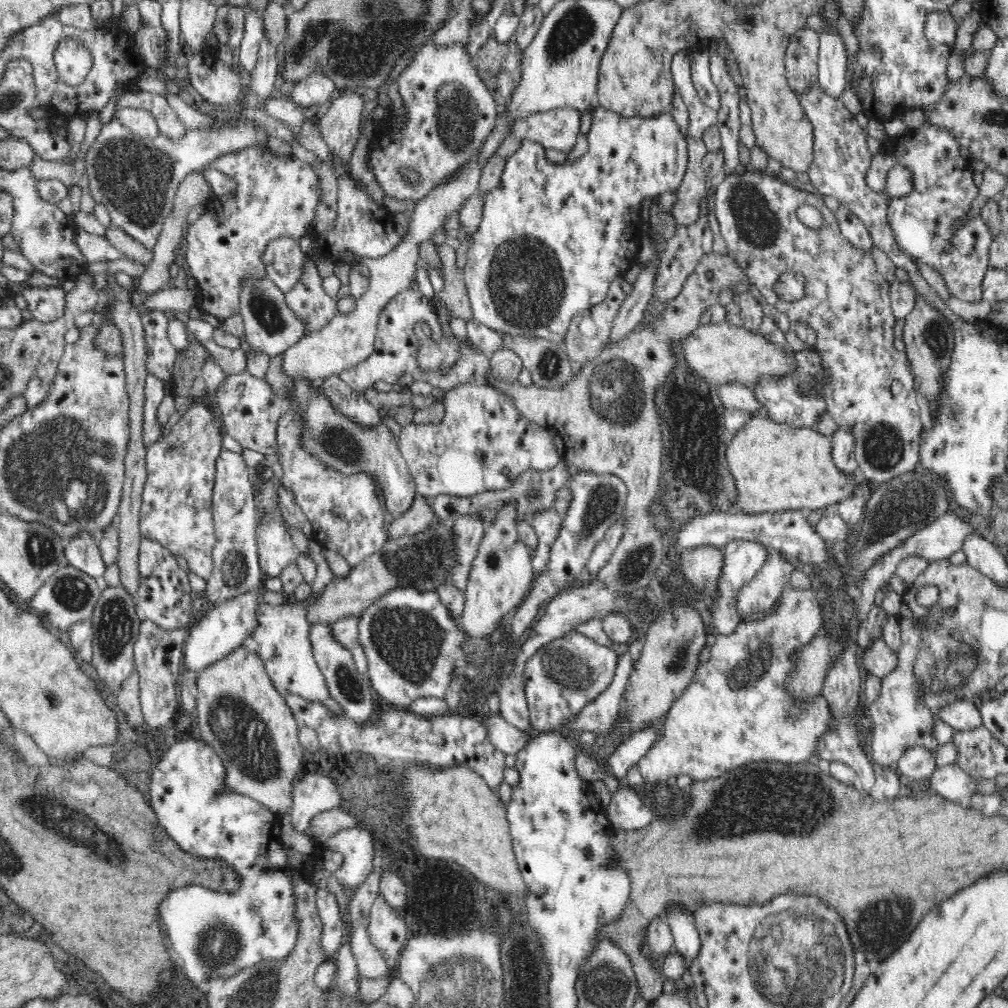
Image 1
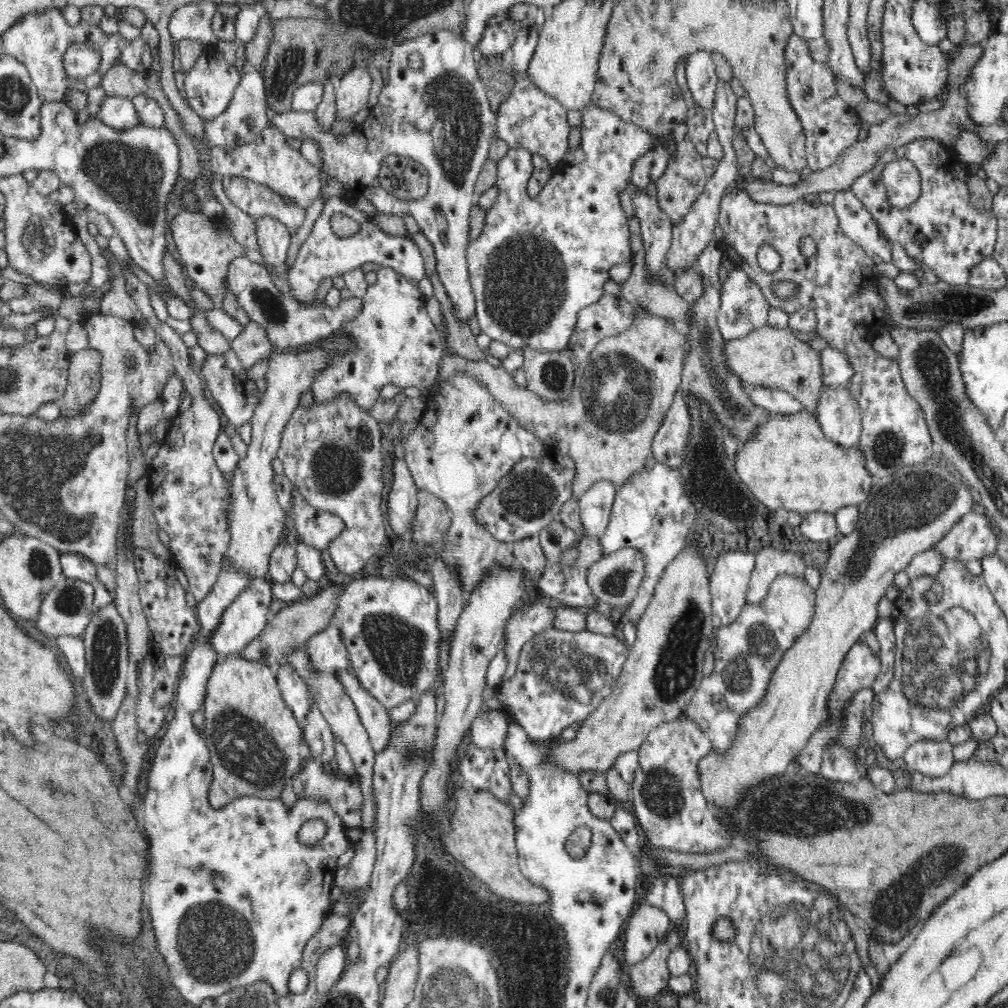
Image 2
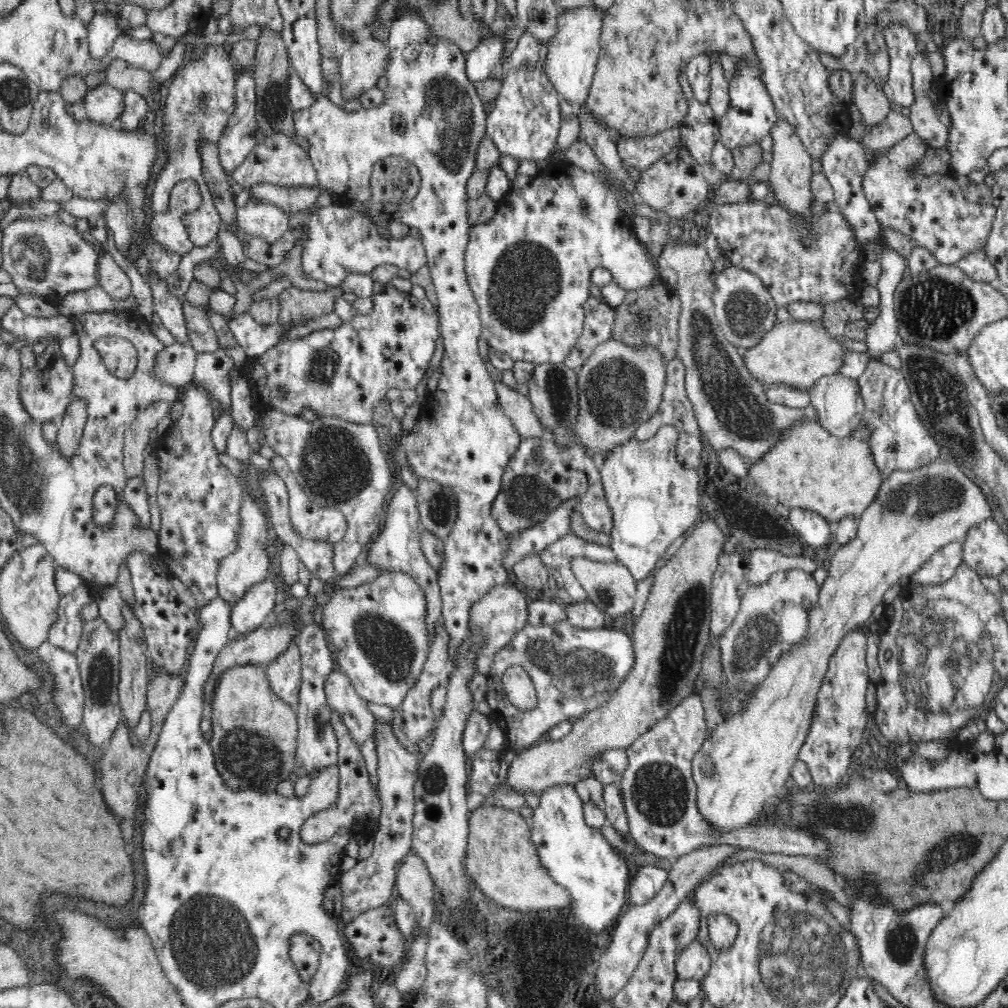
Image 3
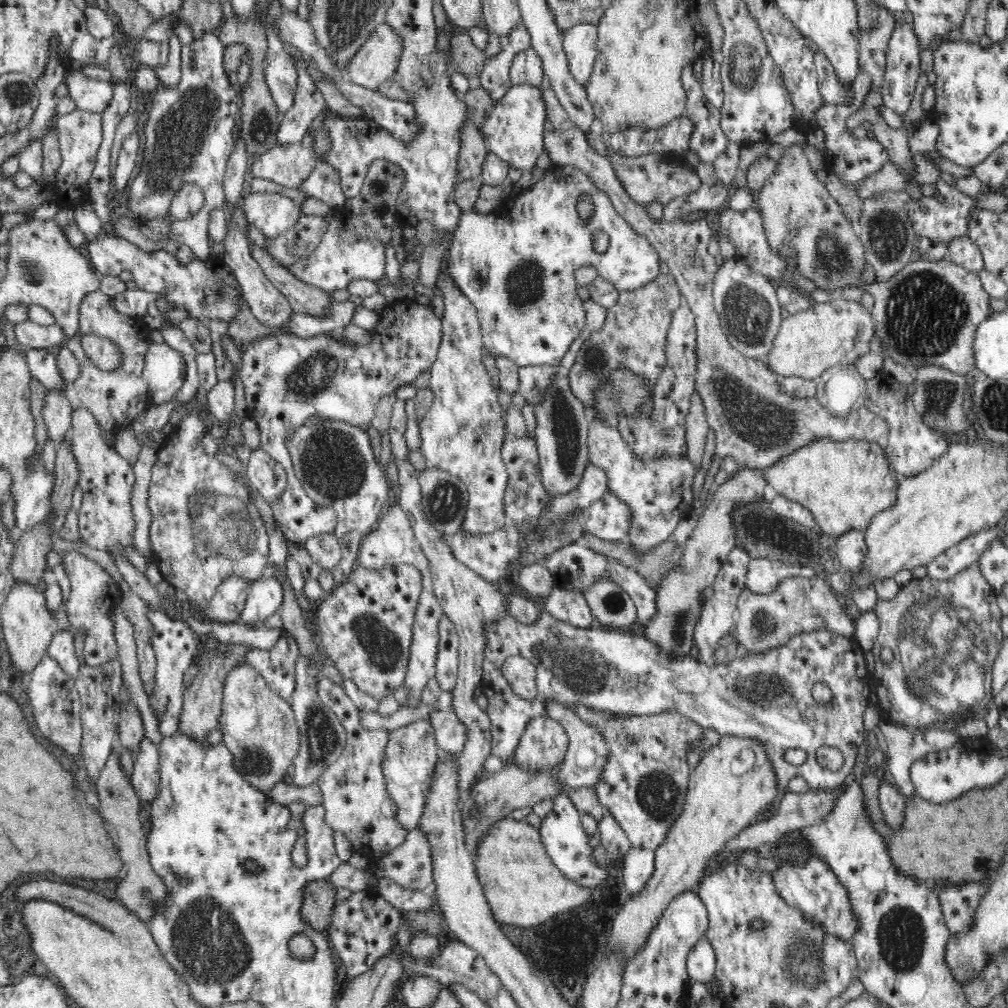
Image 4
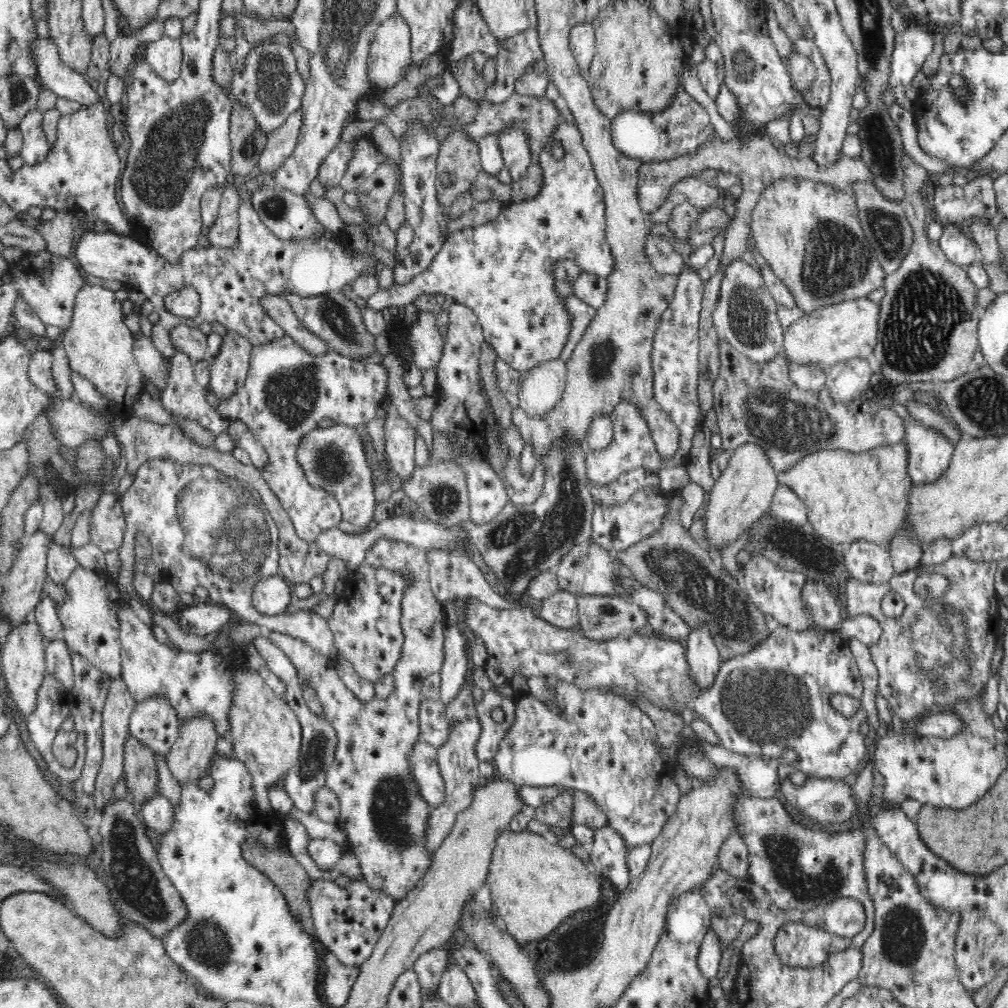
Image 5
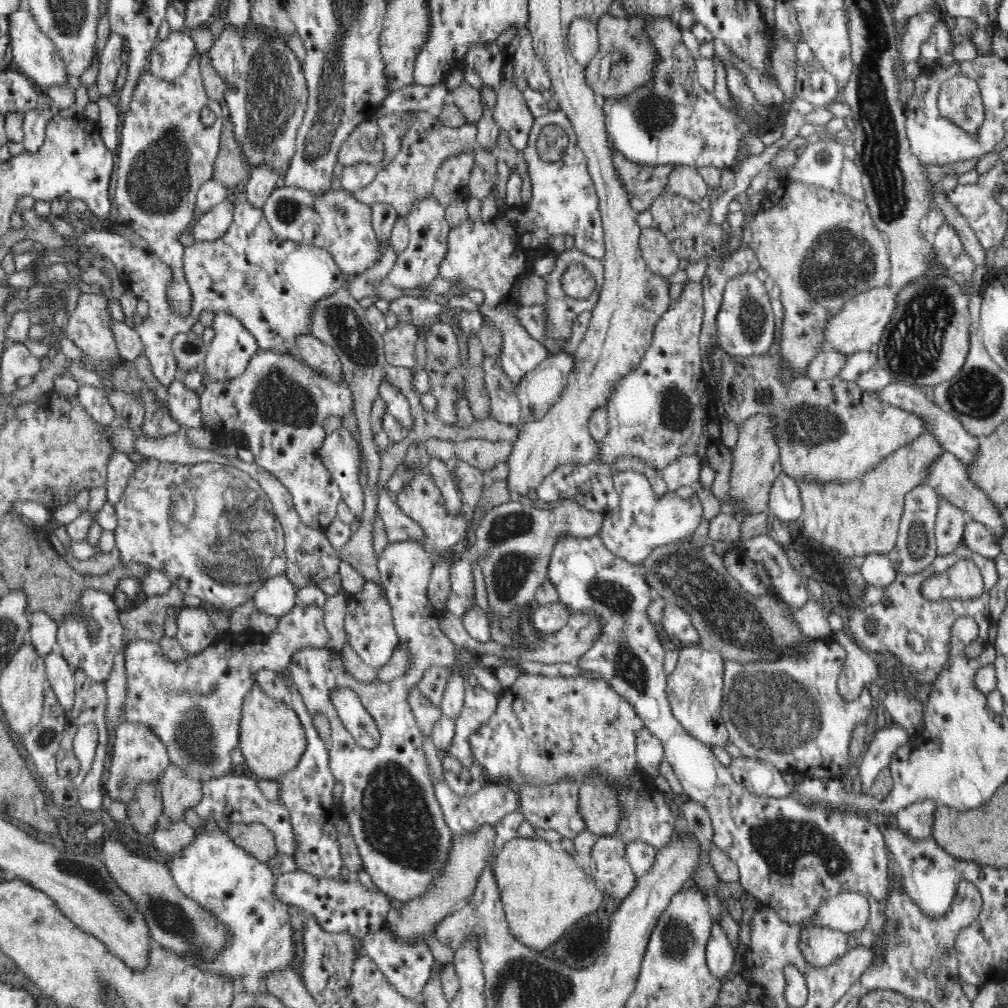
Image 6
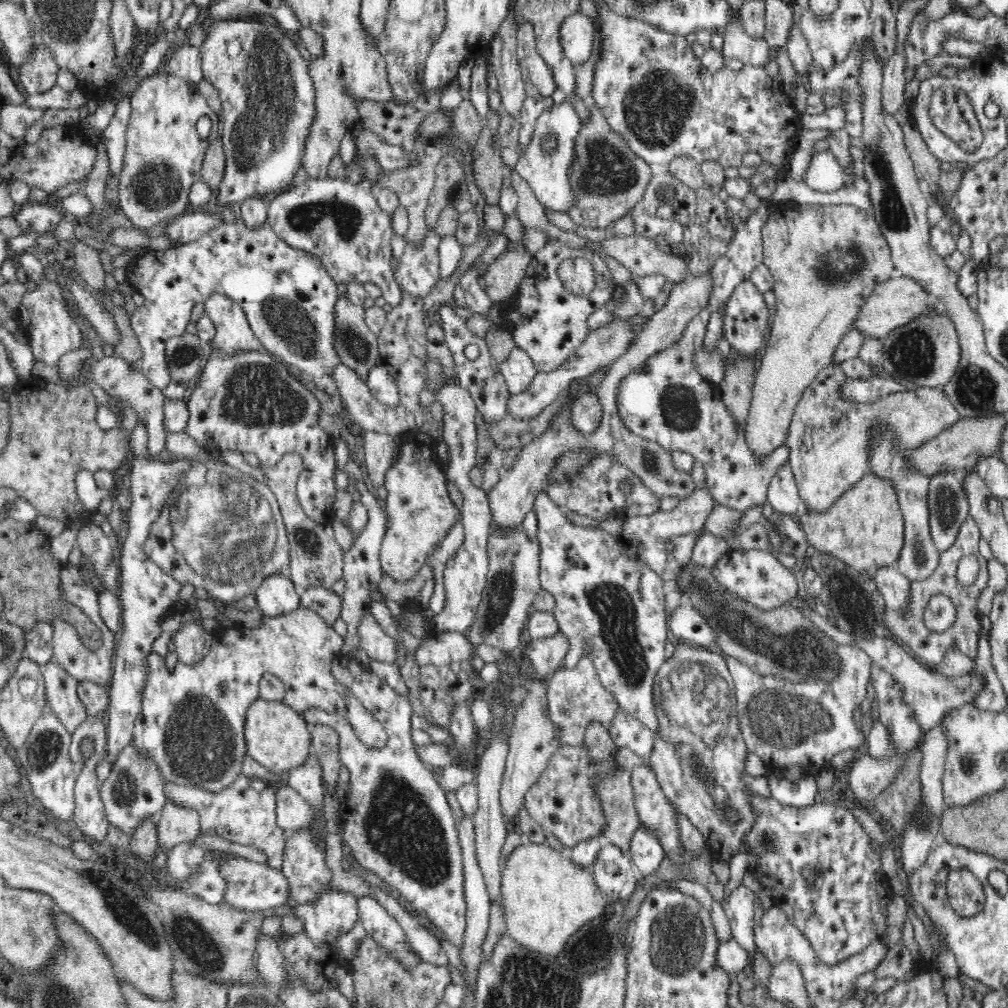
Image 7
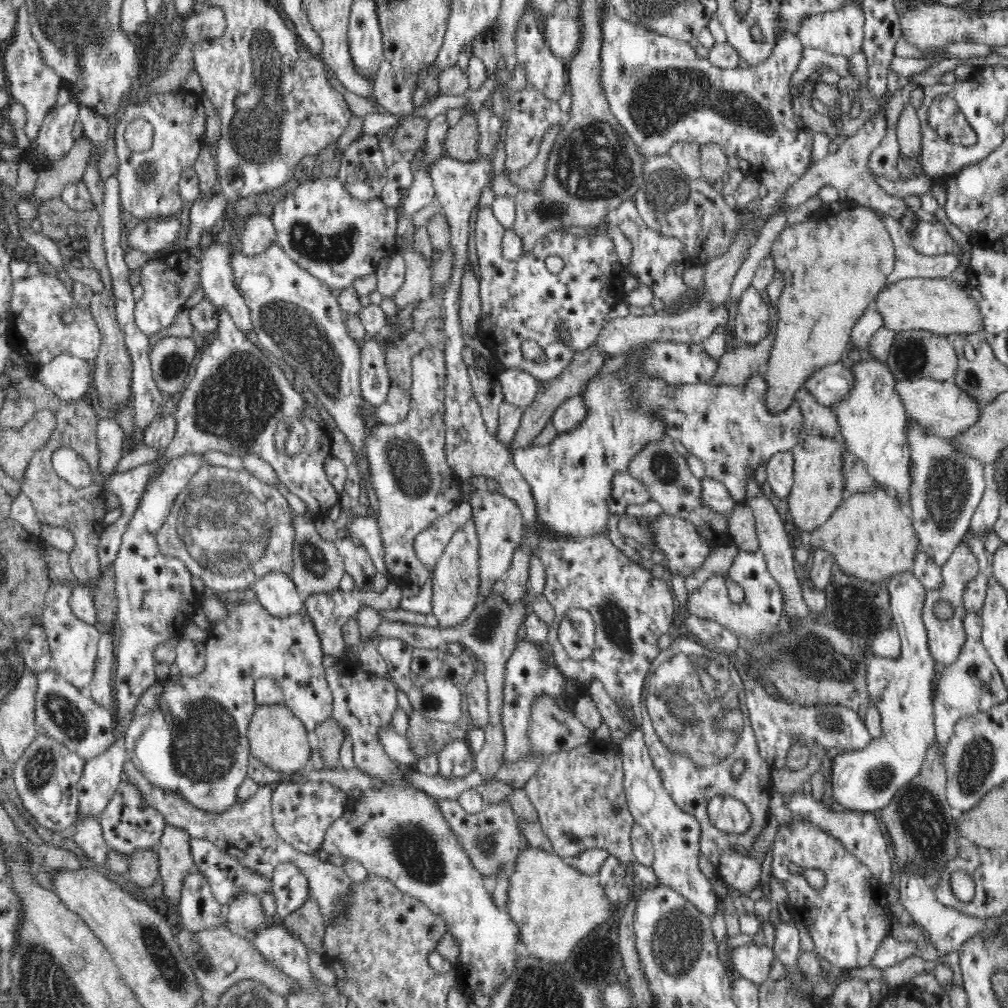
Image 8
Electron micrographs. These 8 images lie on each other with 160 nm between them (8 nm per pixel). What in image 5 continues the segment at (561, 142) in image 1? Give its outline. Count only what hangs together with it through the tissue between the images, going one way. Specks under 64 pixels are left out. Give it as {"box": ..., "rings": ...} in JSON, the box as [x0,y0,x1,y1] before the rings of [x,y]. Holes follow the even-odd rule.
{"box":[497,125,532,181],"rings":[[[512,125],[498,133],[497,137],[503,156],[503,166],[508,168],[512,181],[517,181],[531,165],[532,151],[530,145],[526,144],[526,135],[522,127]]]}

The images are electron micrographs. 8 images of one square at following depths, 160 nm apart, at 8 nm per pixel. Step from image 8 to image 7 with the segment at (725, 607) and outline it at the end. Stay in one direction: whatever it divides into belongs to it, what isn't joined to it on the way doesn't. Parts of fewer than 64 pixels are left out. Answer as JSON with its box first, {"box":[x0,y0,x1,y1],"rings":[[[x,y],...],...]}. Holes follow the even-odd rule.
{"box":[713,550,798,612],"rings":[[[730,550],[713,566],[713,576],[728,591],[737,594],[748,605],[762,609],[762,612],[785,607],[798,589],[792,570],[786,568],[769,550]]]}

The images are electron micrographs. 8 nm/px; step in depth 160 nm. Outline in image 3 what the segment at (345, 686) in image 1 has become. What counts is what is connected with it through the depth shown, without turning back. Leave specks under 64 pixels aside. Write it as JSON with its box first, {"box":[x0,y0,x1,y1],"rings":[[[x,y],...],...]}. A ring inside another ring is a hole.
{"box":[337,718,418,911],"rings":[[[376,718],[375,745],[378,757],[377,789],[382,802],[382,818],[379,821],[377,838],[374,839],[373,854],[356,863],[348,872],[339,875],[337,885],[341,888],[343,911],[368,911],[382,906],[396,894],[396,864],[411,852],[413,818],[416,806],[414,786],[418,780],[418,760],[410,764],[410,749],[393,733],[390,723]]]}

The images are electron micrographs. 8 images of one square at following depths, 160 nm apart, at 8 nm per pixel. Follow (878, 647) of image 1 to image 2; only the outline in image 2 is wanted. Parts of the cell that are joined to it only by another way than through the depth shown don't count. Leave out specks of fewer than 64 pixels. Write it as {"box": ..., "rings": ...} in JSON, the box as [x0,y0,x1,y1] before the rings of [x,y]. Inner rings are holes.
{"box":[826,640,880,720],"rings":[[[864,640],[856,642],[846,652],[836,676],[834,688],[826,700],[829,720],[840,720],[852,704],[857,690],[871,689],[880,674],[880,658],[876,657]]]}

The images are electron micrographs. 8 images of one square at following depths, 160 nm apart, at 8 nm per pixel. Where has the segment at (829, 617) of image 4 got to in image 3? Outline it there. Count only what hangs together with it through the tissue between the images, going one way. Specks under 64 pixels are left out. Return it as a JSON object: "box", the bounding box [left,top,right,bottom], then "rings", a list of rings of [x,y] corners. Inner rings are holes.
{"box":[713,568,821,689],"rings":[[[793,568],[787,571],[778,571],[770,576],[767,582],[752,586],[742,595],[739,610],[734,622],[713,643],[719,646],[724,678],[727,678],[728,687],[737,689],[760,686],[768,676],[770,669],[777,660],[788,652],[794,645],[807,637],[809,627],[809,614],[817,604],[818,593],[821,593],[812,577],[812,573]]]}

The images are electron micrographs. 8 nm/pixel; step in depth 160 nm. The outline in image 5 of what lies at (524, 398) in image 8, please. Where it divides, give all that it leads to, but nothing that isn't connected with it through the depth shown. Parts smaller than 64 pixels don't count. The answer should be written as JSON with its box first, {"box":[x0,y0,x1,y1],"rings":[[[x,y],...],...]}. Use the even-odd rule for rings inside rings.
{"box":[365,120,613,373],"rings":[[[565,120],[558,122],[556,130],[553,130],[549,134],[549,143],[542,146],[539,154],[539,164],[544,171],[544,182],[541,186],[538,194],[534,197],[534,200],[528,199],[528,202],[522,201],[522,204],[518,203],[520,208],[504,208],[494,220],[488,221],[486,224],[480,224],[477,226],[471,226],[459,231],[454,231],[445,240],[442,248],[438,251],[438,254],[433,258],[430,266],[420,274],[417,274],[410,282],[406,284],[398,284],[396,282],[392,283],[387,289],[378,289],[375,294],[372,294],[368,299],[366,299],[365,308],[371,310],[382,311],[385,308],[402,308],[409,303],[412,303],[417,297],[422,294],[428,293],[440,293],[448,297],[448,301],[453,301],[458,304],[462,304],[464,307],[470,308],[478,318],[479,328],[483,331],[483,336],[485,343],[488,348],[494,350],[496,355],[506,361],[507,365],[511,369],[522,373],[535,368],[536,365],[540,365],[545,361],[557,360],[564,349],[572,325],[572,318],[567,310],[565,304],[563,304],[563,298],[554,289],[554,284],[556,284],[556,278],[554,277],[554,266],[558,260],[562,258],[568,258],[568,260],[574,260],[577,265],[586,270],[590,271],[590,274],[596,274],[600,277],[607,278],[610,274],[611,266],[613,265],[613,258],[611,258],[610,245],[606,240],[606,205],[603,204],[603,192],[602,188],[599,188],[598,177],[595,176],[594,169],[590,162],[590,155],[586,152],[586,147],[582,144],[582,135],[580,134],[577,126],[568,123]],[[558,143],[562,145],[563,156],[562,158],[554,158],[552,153],[552,146]]]}

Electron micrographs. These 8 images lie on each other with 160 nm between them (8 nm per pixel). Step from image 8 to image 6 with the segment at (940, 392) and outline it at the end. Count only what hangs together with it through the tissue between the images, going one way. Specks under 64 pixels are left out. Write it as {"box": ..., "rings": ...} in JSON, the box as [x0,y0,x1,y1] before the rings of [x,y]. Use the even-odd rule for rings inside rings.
{"box":[716,356,926,488],"rings":[[[727,356],[716,410],[720,416],[725,414],[733,420],[738,429],[748,415],[758,411],[772,413],[776,421],[775,436],[781,448],[781,469],[803,484],[824,488],[852,481],[926,433],[919,416],[882,401],[876,391],[862,390],[840,376],[820,380],[806,377],[793,385],[784,385],[776,379],[776,372],[775,356]]]}

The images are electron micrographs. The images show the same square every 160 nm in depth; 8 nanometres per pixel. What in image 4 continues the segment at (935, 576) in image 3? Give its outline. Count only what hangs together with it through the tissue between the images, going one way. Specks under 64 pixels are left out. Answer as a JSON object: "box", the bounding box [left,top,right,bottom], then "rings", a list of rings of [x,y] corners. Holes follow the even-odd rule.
{"box":[924,527,1006,580],"rings":[[[994,527],[967,536],[925,565],[924,575],[938,580],[950,580],[952,575],[958,574],[958,571],[976,563],[992,541],[996,539],[1003,541],[1006,536],[1004,530],[1005,528],[1002,530]]]}

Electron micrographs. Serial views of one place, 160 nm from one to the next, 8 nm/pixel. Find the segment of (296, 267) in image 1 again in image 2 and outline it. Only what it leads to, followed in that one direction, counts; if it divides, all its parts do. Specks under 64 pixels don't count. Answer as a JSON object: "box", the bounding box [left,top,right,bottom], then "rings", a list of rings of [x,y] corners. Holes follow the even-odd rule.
{"box":[252,215,292,278],"rings":[[[260,215],[252,218],[252,226],[254,226],[259,251],[263,256],[263,265],[276,276],[286,278],[289,271],[286,267],[286,256],[292,236],[286,225],[276,217]]]}

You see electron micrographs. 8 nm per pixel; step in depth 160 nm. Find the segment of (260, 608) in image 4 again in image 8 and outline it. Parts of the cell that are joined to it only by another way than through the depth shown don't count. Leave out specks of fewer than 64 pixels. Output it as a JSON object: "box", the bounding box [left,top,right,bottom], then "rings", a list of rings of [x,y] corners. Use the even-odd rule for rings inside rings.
{"box":[241,572,304,617],"rings":[[[270,572],[258,578],[255,592],[245,590],[241,600],[249,602],[254,599],[260,600],[270,614],[278,617],[286,617],[304,609],[296,586],[286,573]]]}

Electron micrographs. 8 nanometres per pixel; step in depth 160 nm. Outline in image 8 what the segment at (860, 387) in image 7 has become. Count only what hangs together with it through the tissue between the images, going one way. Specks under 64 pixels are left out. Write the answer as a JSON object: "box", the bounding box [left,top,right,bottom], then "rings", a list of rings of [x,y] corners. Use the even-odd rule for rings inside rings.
{"box":[805,362,856,407],"rings":[[[841,362],[820,367],[805,384],[818,403],[830,407],[844,400],[844,396],[854,388],[856,383],[853,372]]]}

